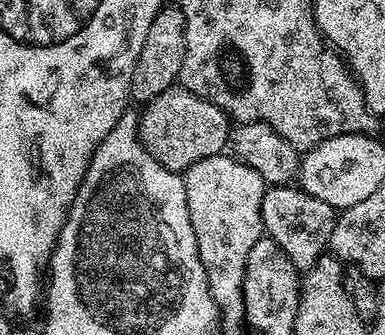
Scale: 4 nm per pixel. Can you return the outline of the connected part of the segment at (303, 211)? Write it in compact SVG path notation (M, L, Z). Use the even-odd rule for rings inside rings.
M298 186L267 187L262 199L262 227L265 235L273 238L276 246L284 250L284 254L299 270L313 267L327 251L335 219L336 209L328 206L328 202L320 202L320 198L312 198L312 194L302 191Z

